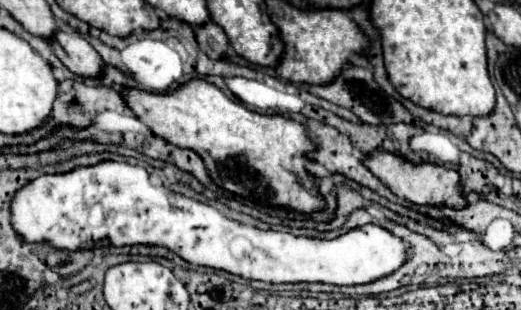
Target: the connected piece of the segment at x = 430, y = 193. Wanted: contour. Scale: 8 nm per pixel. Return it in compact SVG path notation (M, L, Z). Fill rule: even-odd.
M372 151L372 155L366 155L362 163L400 199L420 203L420 205L450 205L450 207L464 207L466 197L456 189L456 183L460 175L454 169L448 169L444 165L436 163L412 163L404 159L402 155L392 155L390 151Z

